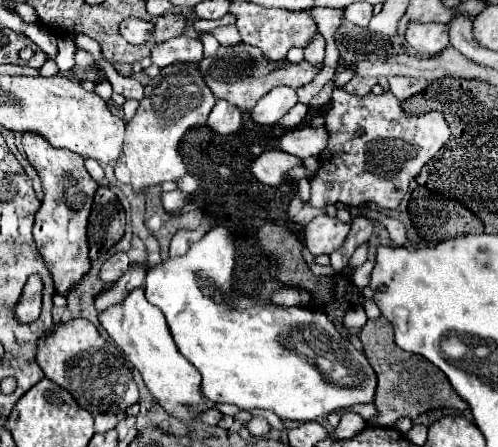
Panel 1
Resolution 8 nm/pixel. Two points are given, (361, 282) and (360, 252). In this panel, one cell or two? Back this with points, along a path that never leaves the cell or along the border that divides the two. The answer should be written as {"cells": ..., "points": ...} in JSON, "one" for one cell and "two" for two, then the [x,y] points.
{"cells":"two","points":[[355,270],[356,268],[362,266],[362,264],[364,264],[366,260],[368,260]]}

